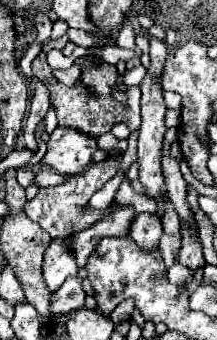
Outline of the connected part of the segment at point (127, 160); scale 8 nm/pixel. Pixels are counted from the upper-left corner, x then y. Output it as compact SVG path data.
M137 131L131 133L131 137L129 137L129 149L123 153L123 169L131 167L131 163L137 159L135 153L137 153Z

